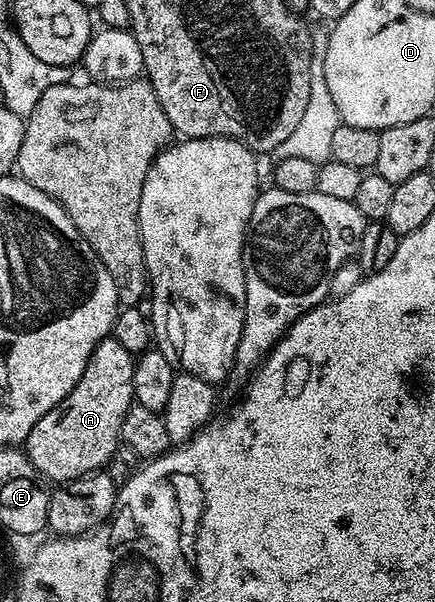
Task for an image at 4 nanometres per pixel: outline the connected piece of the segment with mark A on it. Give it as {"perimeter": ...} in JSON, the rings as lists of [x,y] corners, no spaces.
{"perimeter":[[[112,337],[102,339],[72,393],[32,425],[24,450],[43,479],[55,479],[53,482],[61,485],[81,475],[101,472],[114,450],[119,450],[120,425],[124,425],[124,417],[134,403],[134,361],[135,356],[120,341]]]}

